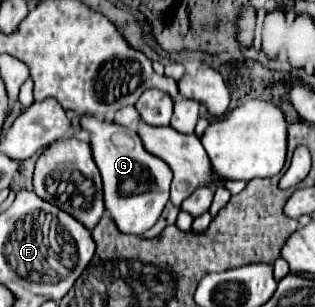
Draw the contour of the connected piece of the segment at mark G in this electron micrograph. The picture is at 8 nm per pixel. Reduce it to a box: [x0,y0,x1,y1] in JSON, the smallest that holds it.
[81,115,169,235]

